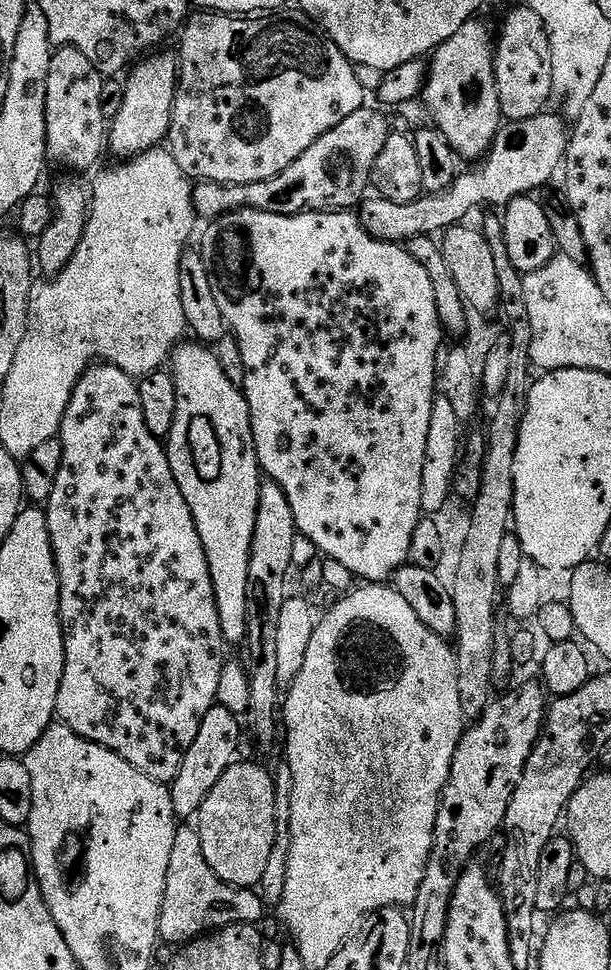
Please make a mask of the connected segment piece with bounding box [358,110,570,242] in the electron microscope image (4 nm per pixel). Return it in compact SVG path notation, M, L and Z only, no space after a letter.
M545 110L540 115L529 120L514 120L505 123L500 133L494 138L492 147L486 155L475 166L467 172L461 171L456 180L449 186L447 192L434 192L421 195L419 200L411 202L397 202L387 198L376 198L380 200L365 199L359 205L358 215L360 224L372 235L375 240L386 240L389 242L407 242L413 236L432 236L443 233L449 228L455 228L461 223L460 220L467 212L480 208L483 204L500 204L506 206L514 198L538 193L552 180L551 176L561 171L564 157L567 154L570 128L559 115Z

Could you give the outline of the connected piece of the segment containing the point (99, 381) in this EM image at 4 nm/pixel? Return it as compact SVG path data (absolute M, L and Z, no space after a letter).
M103 362L89 367L76 384L70 398L70 406L60 423L62 442L62 466L58 466L58 478L54 482L54 494L50 494L46 511L52 553L60 575L60 621L64 627L64 673L58 690L56 716L59 723L74 730L82 738L100 744L111 752L117 752L130 766L134 766L151 780L171 785L184 765L184 756L200 737L200 727L208 712L217 703L218 686L222 682L224 647L226 641L218 618L218 606L214 598L214 582L210 578L210 566L202 538L198 538L198 526L182 490L170 470L165 445L150 430L142 414L142 402L137 381L121 368Z

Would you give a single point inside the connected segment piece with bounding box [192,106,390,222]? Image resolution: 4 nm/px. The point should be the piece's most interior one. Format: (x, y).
(331, 176)

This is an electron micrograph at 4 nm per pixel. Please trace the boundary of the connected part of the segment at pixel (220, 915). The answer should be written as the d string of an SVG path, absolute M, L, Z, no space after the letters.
M169 868L166 870L166 890L160 911L159 939L183 946L217 928L231 924L259 925L264 916L264 904L252 890L241 890L224 884L218 877L186 878Z

